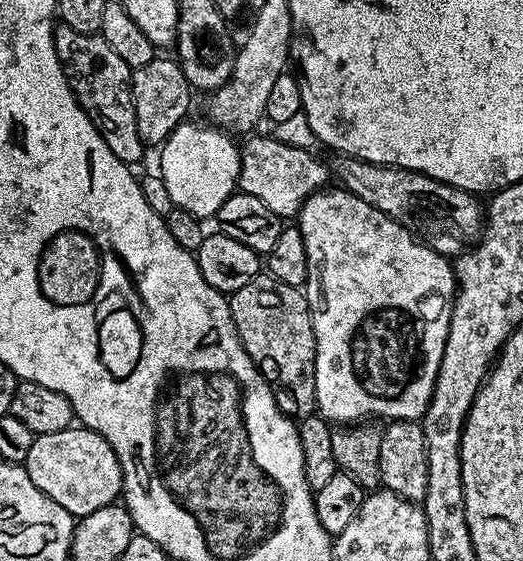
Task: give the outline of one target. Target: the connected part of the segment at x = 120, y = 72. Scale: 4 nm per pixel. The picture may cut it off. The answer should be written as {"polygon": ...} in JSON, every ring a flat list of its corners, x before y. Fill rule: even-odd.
{"polygon":[[58,26,54,30,54,45,75,98,108,142,112,154,126,163,136,163,145,154,146,148,142,145,144,137,136,122,136,106,130,89,132,69,100,34]]}

